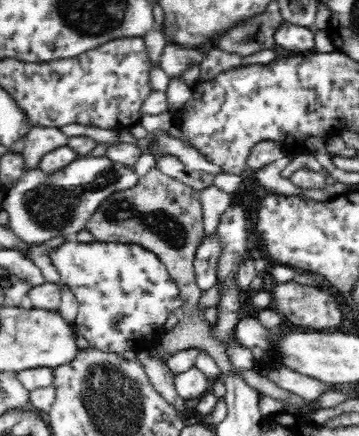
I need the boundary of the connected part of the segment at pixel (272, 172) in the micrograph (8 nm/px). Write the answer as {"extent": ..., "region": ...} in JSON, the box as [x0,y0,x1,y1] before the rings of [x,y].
{"extent":[254,156,303,196],"region":[[[292,156],[277,159],[277,161],[256,170],[254,174],[256,180],[274,193],[287,196],[299,195],[303,188],[295,185],[289,178],[281,176],[281,172],[291,162],[291,159]]]}

